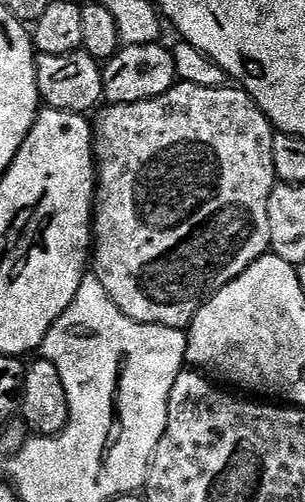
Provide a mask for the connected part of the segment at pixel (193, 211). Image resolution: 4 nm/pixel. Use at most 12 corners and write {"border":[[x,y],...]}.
{"border":[[179,82],[93,122],[93,273],[186,331],[268,253],[276,131]]}

